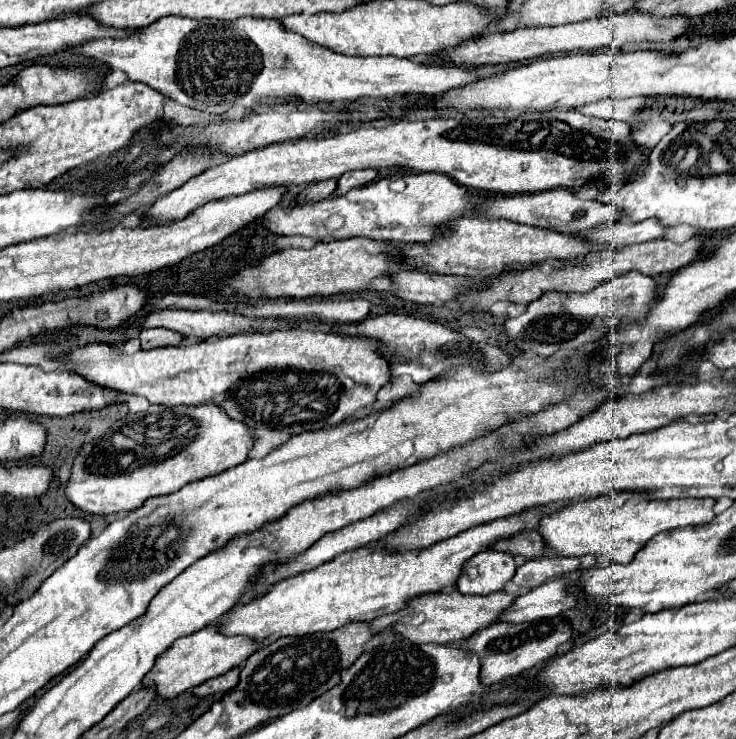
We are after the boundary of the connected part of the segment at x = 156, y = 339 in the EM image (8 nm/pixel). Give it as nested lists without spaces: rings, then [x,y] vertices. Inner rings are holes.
[[[148,328],[140,332],[140,342],[142,342],[142,350],[150,350],[150,348],[158,348],[158,346],[176,346],[184,340],[182,334],[166,330],[166,328]]]

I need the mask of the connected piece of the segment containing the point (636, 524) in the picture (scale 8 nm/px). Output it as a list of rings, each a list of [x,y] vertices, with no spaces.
[[[620,492],[590,500],[570,502],[556,512],[542,516],[540,536],[546,548],[556,556],[608,556],[612,562],[628,564],[646,542],[664,530],[674,530],[690,524],[706,524],[714,520],[714,498],[670,498],[648,500],[640,492]]]

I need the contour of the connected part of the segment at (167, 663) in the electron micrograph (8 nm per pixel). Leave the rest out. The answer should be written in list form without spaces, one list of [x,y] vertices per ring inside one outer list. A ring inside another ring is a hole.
[[[206,626],[190,636],[184,636],[176,640],[160,658],[158,664],[154,664],[154,672],[146,676],[142,682],[144,688],[154,688],[156,696],[162,700],[172,700],[178,694],[182,694],[188,688],[194,688],[214,676],[220,676],[222,672],[228,672],[230,668],[236,668],[240,662],[244,662],[250,654],[258,650],[260,644],[254,640],[248,640],[246,636],[224,636],[218,632],[218,628]]]

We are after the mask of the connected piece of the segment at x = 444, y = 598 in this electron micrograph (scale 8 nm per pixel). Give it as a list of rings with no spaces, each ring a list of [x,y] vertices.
[[[456,590],[450,594],[422,594],[407,603],[407,608],[412,609],[411,614],[398,620],[392,630],[414,644],[446,644],[450,640],[466,640],[474,632],[490,626],[500,616],[500,612],[512,604],[512,600],[514,596],[506,592],[496,592],[488,596],[466,596],[458,594]]]

